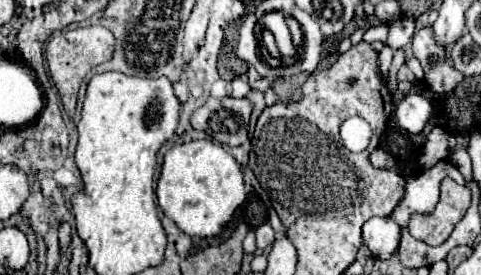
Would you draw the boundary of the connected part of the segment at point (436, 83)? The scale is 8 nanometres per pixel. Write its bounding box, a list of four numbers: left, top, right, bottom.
[413,27,463,95]

